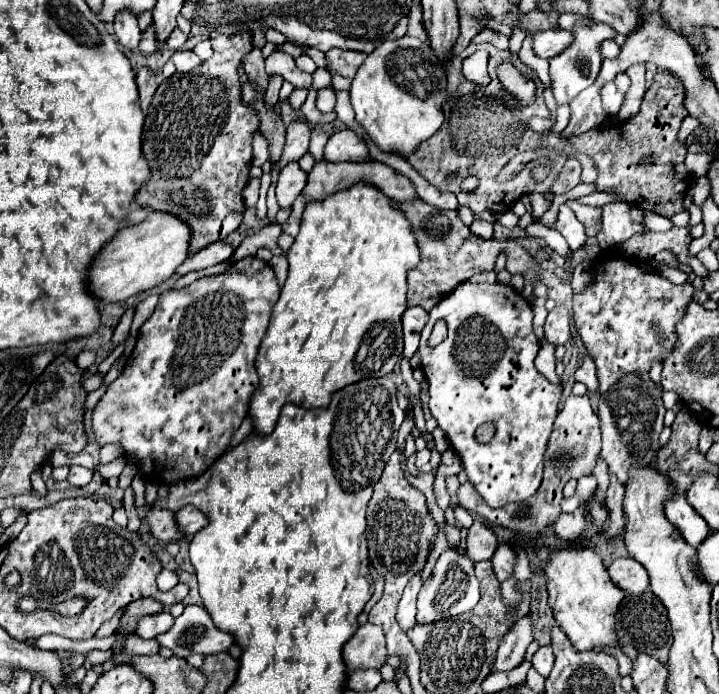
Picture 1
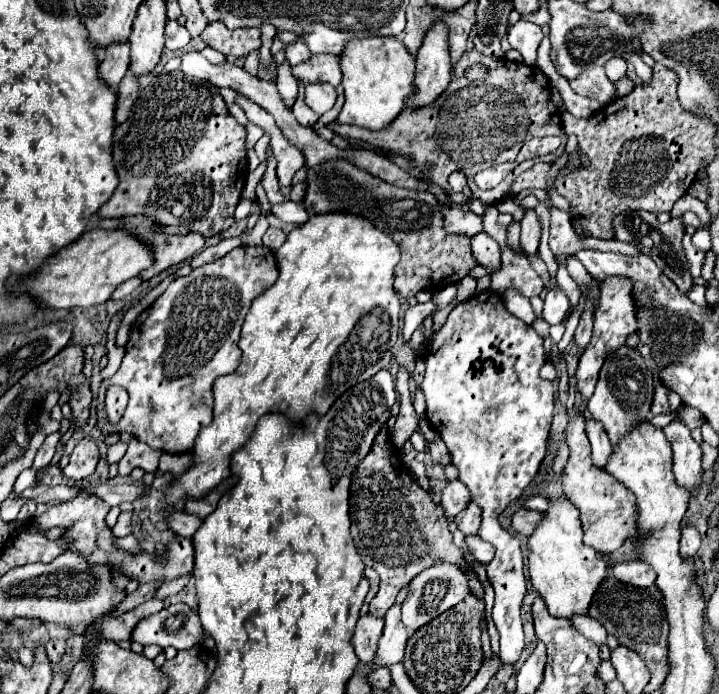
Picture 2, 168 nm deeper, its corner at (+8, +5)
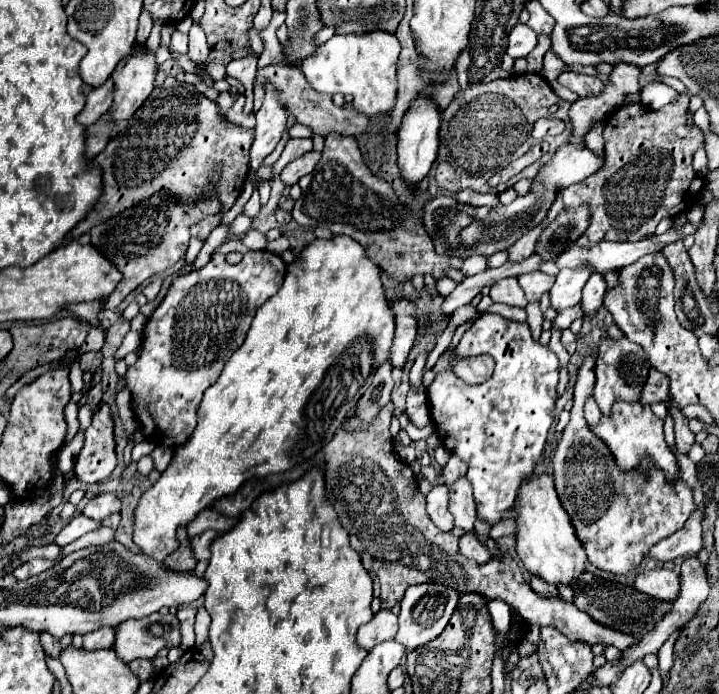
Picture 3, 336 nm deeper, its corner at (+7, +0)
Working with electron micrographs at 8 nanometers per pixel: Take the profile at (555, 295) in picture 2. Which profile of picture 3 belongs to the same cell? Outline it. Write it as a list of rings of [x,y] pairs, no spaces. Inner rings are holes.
[[[579,265],[575,269],[561,269],[555,285],[551,287],[551,305],[561,311],[573,307],[581,301],[581,289],[589,275],[593,273],[591,265]]]

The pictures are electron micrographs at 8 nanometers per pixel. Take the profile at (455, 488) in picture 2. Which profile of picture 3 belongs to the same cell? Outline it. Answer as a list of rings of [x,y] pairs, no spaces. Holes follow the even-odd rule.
[[[437,485],[429,491],[427,495],[427,513],[431,521],[441,529],[441,531],[451,531],[455,527],[453,515],[449,513],[449,489],[447,485]]]

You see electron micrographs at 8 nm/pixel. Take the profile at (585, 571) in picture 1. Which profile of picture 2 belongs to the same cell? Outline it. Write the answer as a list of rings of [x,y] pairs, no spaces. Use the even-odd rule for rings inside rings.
[[[566,498],[550,502],[550,508],[546,510],[540,528],[536,528],[536,532],[528,538],[528,570],[530,570],[532,586],[546,602],[548,612],[552,612],[552,616],[566,618],[566,620],[572,620],[574,616],[588,616],[592,598],[598,592],[602,580],[608,576],[608,564],[602,560],[602,556],[596,550],[592,550],[582,542],[582,524],[578,512]]]

